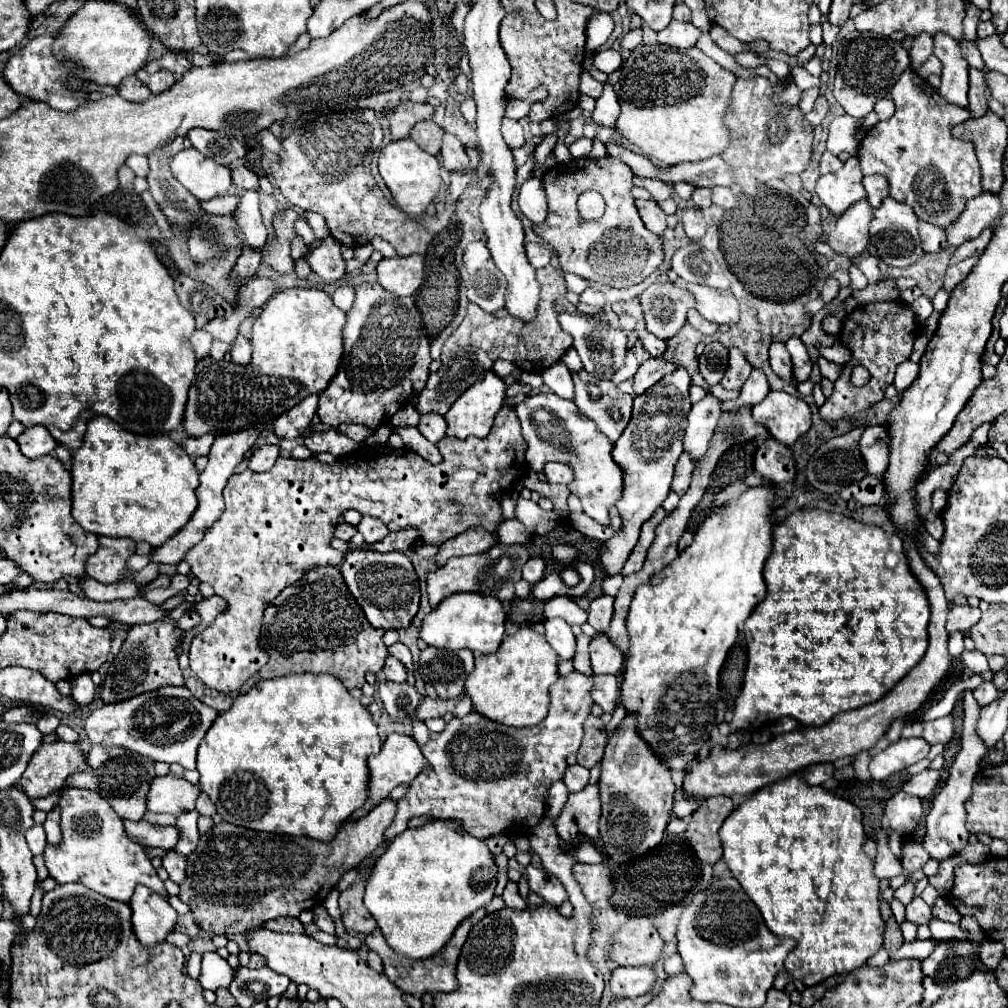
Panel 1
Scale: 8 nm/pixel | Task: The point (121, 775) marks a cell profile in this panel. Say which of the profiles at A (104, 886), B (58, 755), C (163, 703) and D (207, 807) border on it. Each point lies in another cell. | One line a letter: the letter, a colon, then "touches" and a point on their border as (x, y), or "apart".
A: touches (101, 796)
B: touches (78, 772)
C: touches (126, 749)
D: apart

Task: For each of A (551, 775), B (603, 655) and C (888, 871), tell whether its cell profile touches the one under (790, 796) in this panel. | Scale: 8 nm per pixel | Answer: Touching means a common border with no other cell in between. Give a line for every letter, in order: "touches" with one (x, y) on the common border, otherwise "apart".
A: apart
B: apart
C: touches (874, 872)

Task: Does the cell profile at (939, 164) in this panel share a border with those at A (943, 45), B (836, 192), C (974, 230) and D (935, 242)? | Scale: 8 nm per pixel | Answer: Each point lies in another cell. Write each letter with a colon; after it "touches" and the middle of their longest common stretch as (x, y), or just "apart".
A: touches (950, 101)
B: touches (859, 166)
C: touches (963, 209)
D: touches (933, 224)

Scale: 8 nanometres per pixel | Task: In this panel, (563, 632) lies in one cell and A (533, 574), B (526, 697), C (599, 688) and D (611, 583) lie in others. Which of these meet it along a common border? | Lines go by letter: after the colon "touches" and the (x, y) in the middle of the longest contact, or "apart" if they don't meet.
A: apart
B: touches (551, 647)
C: apart
D: apart

